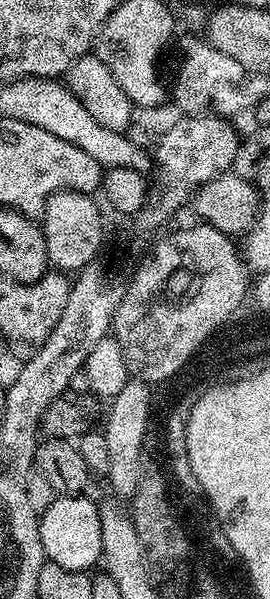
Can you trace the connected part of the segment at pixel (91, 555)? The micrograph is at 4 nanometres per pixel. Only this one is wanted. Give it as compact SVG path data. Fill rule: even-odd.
M87 495L56 496L53 504L39 517L39 538L46 560L69 567L69 571L94 570L94 565L98 566L103 556L99 505L91 502Z

